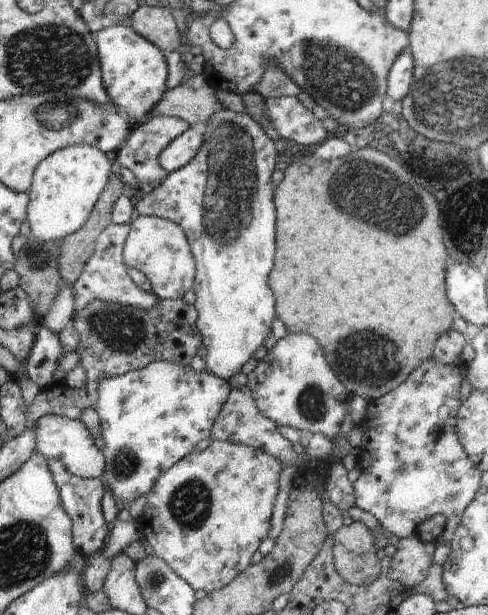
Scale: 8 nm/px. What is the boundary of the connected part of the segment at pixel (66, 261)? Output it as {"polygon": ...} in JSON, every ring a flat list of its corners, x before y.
{"polygon":[[119,177,110,178,98,202,95,203,87,222,77,232,71,233,61,240,58,269,63,283,74,284,83,272,86,262,96,249,98,236,112,223,111,211,114,202,123,194,124,185]]}

